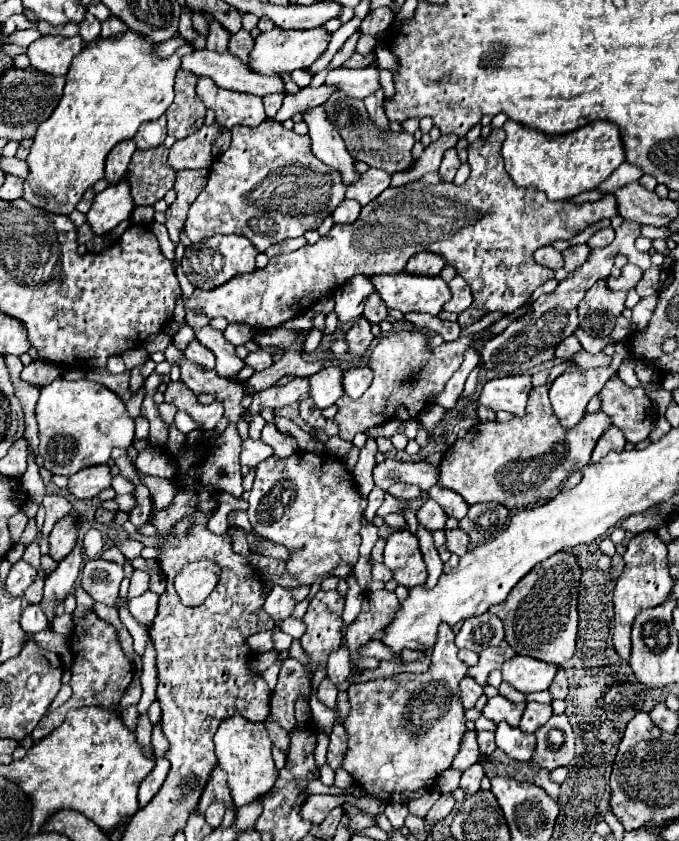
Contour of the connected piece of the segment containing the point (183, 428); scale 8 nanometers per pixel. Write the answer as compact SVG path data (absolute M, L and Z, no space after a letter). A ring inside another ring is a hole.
M178 411L176 413L176 418L174 418L174 422L176 422L176 426L178 426L178 430L180 432L184 432L184 434L188 434L188 432L192 432L192 430L199 430L201 428L192 418L184 411Z

